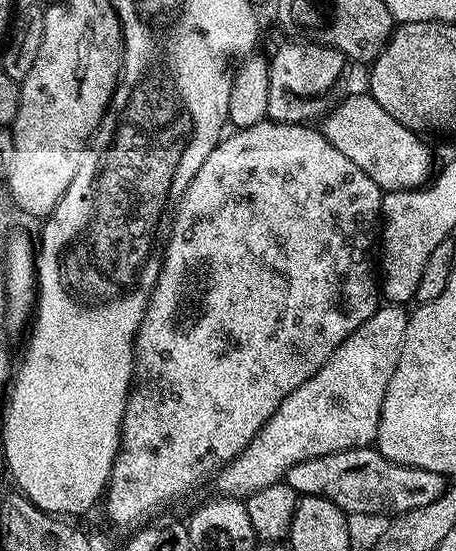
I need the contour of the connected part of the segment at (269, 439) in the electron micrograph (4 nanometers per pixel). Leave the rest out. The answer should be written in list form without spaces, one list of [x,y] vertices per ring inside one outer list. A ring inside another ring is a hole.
[[[380,306],[293,394],[277,406],[265,426],[243,451],[218,469],[215,484],[227,498],[246,498],[270,484],[280,483],[287,472],[309,458],[321,458],[350,448],[374,445],[379,415],[393,370],[405,342],[408,309]],[[219,476],[219,477],[218,477]]]

